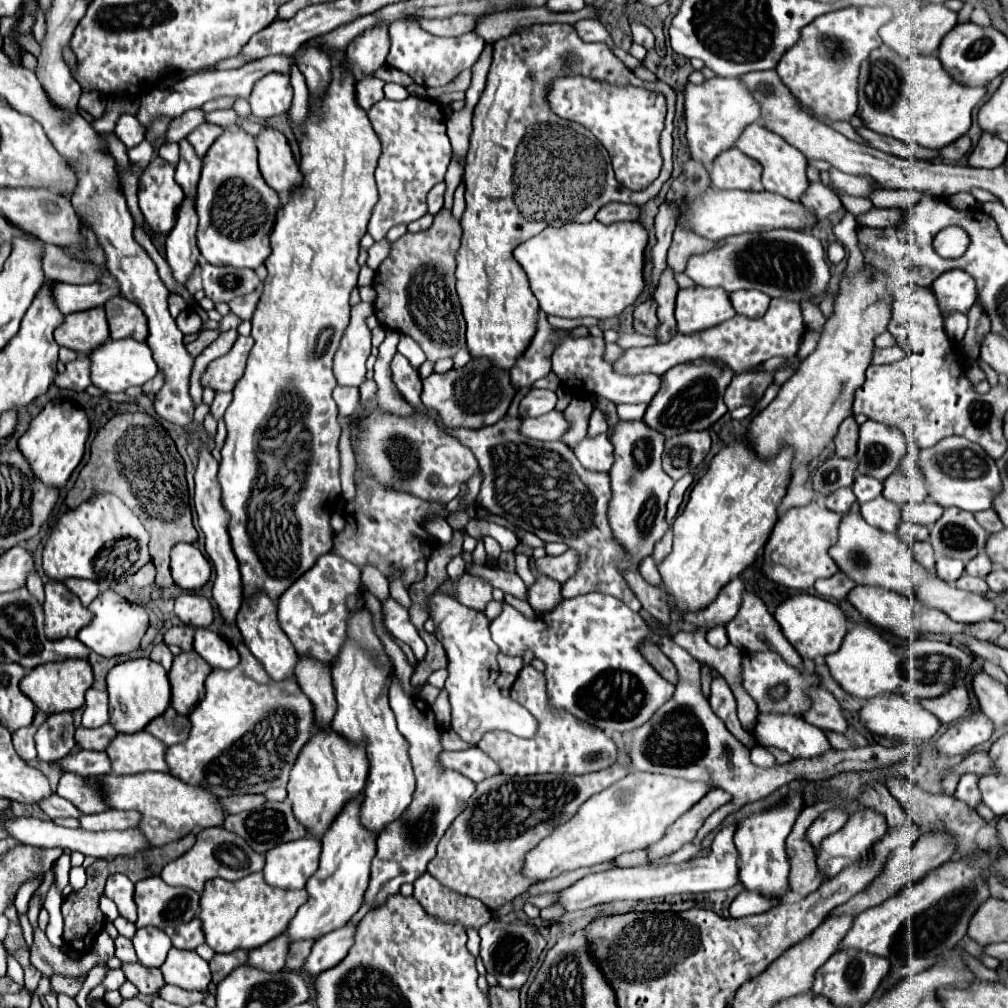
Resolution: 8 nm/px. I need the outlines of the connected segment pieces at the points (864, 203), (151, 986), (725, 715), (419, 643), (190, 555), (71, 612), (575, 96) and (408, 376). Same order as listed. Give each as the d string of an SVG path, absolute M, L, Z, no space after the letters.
M840 195L840 200L845 209L849 210L855 218L873 207L872 202L868 198Z
M135 962L135 964L121 964L121 970L123 970L125 978L139 988L141 994L155 996L159 992L159 988L165 984L159 968L147 968L147 966Z
M715 676L711 682L711 696L709 696L709 704L713 708L713 712L725 722L725 726L729 728L731 734L735 734L747 748L755 746L755 738L743 730L739 718L737 718L737 708L735 708L735 696L729 688L729 684L723 680L723 676Z
M391 596L381 602L383 614L385 614L385 626L397 640L405 642L413 650L416 660L423 660L427 652L427 647L420 637L417 628L409 622L409 612L399 606Z
M177 544L171 550L171 574L179 588L199 590L209 582L211 564L195 544Z
M63 582L45 584L45 636L49 640L75 638L91 622L93 614L81 606L79 598Z
M557 76L547 92L549 108L571 122L585 126L607 148L615 166L615 178L629 190L647 188L661 170L663 158L659 150L659 136L667 114L663 94L637 86L617 86L583 76Z
M395 354L391 360L391 378L409 404L423 406L421 398L419 398L421 396L421 378L419 378L417 370L401 354Z

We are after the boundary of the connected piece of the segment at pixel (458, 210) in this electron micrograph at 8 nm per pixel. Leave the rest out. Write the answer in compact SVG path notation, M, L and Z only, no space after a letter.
M461 182L461 184L459 184L457 189L455 190L454 204L452 208L452 214L458 221L461 220L466 206L464 193L465 193L465 185L463 182Z

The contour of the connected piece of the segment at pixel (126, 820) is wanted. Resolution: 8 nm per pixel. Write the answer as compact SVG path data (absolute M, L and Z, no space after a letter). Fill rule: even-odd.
M105 810L99 814L91 814L91 816L81 816L81 828L83 830L127 830L137 826L139 822L139 814L133 810Z

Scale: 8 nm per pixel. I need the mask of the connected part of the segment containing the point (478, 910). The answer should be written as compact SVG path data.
M423 874L421 878L417 878L413 886L413 896L427 910L427 914L435 916L437 920L461 924L465 930L479 930L481 926L485 926L485 922L493 920L491 912L481 900L451 892L449 888L441 886L431 874Z

